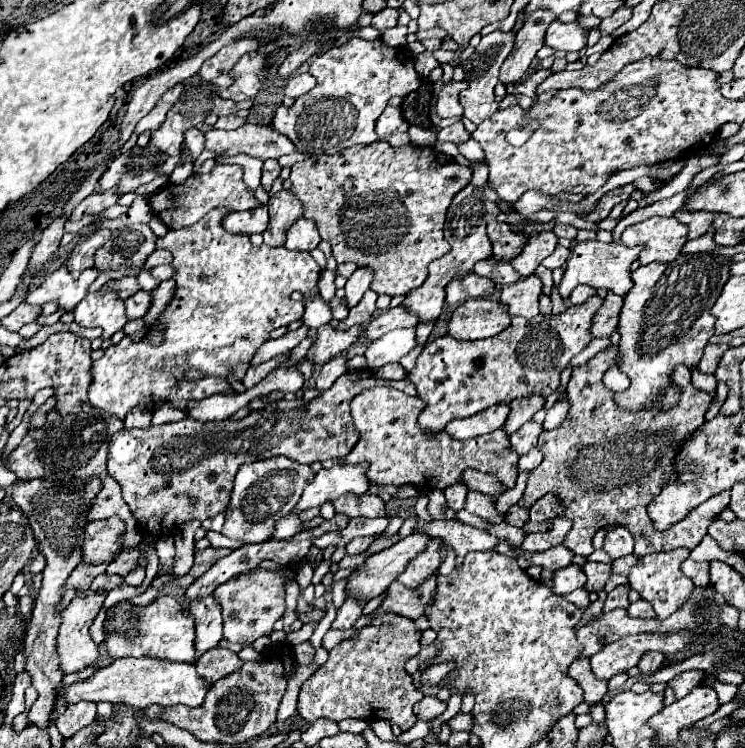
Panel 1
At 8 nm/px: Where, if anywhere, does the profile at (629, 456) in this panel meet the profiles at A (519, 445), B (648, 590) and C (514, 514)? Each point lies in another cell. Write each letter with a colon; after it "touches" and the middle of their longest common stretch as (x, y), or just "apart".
A: touches (539, 438)
B: touches (666, 550)
C: touches (523, 506)

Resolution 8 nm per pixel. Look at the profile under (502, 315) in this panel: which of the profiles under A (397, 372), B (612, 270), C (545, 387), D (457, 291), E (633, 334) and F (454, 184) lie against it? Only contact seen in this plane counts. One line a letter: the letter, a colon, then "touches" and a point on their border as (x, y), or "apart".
A: apart
B: apart
C: touches (480, 338)
D: touches (474, 298)
E: apart
F: apart

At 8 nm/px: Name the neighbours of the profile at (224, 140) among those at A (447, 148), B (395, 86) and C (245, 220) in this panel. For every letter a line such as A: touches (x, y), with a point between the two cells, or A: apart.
A: apart
B: touches (284, 135)
C: apart

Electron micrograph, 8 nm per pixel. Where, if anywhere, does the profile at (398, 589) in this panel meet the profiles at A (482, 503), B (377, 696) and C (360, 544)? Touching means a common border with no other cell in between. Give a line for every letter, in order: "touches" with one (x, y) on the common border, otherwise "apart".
A: apart
B: touches (397, 613)
C: apart

